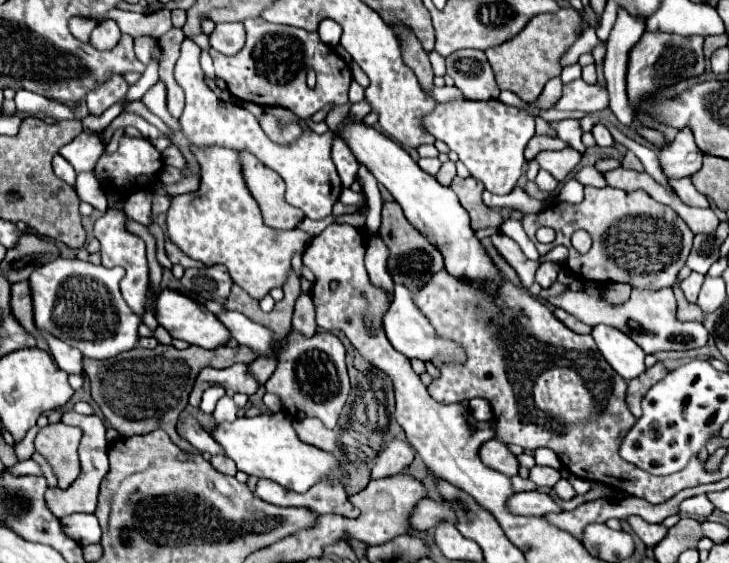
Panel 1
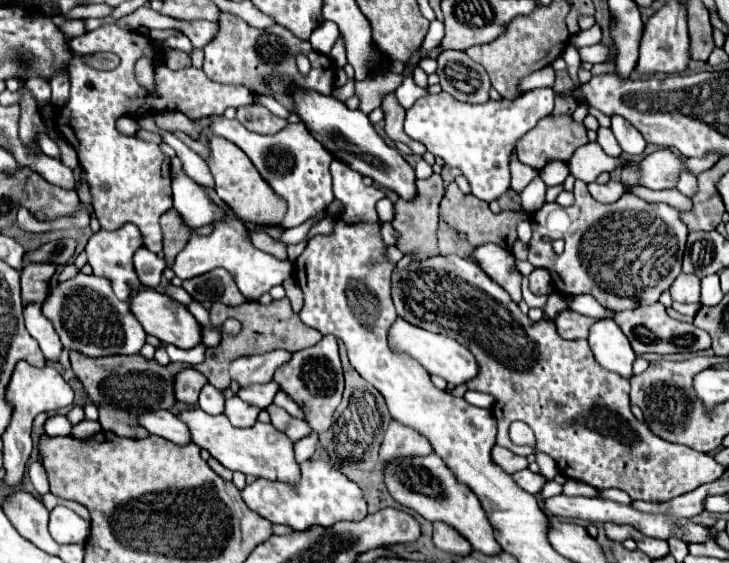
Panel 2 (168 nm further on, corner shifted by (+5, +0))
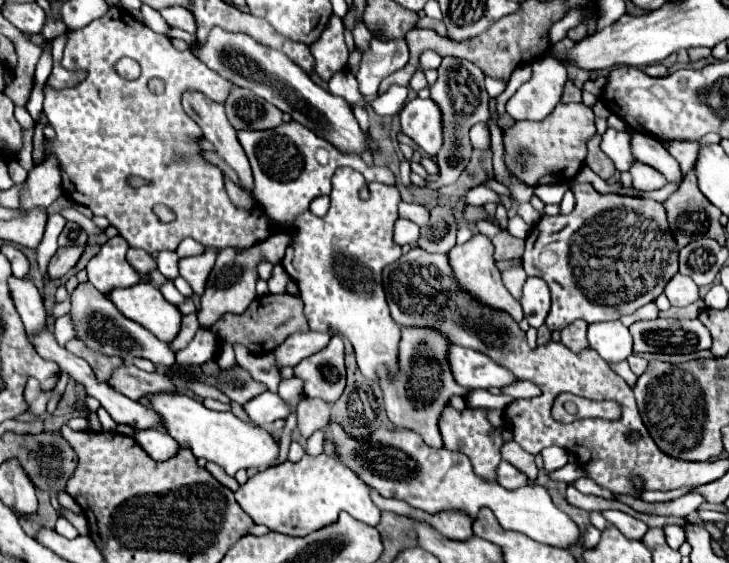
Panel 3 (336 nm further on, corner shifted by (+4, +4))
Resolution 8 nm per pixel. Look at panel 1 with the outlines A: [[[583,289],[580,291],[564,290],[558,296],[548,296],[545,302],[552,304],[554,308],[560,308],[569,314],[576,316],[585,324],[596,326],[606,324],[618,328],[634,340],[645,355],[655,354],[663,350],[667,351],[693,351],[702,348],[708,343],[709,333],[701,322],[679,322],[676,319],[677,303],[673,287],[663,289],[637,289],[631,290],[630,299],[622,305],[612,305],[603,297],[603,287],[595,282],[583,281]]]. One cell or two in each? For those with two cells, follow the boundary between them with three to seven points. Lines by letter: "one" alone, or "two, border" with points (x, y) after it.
A: one

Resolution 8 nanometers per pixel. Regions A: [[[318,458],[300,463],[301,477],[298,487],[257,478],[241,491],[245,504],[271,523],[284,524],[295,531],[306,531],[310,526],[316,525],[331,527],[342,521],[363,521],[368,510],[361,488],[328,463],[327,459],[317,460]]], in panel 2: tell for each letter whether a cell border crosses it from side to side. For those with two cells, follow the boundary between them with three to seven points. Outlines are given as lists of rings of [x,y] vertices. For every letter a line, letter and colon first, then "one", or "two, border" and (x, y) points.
A: one

